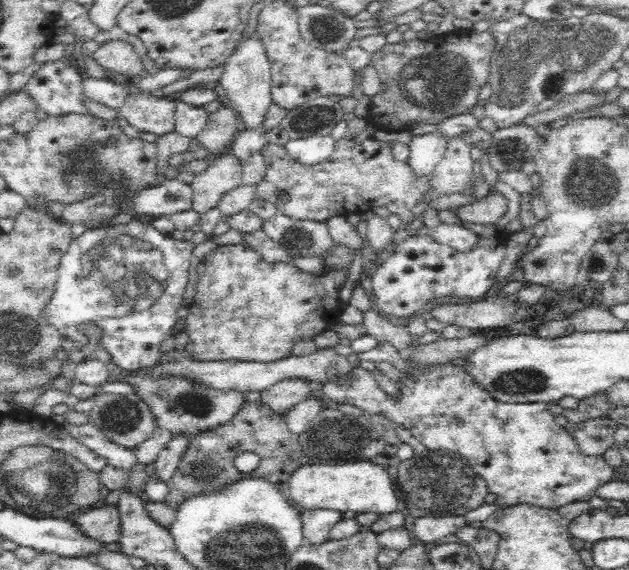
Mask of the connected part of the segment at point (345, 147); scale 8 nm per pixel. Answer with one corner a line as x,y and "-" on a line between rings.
344,136
334,144
331,156
309,166
295,165
285,148
263,148
266,162
265,178
255,185
257,198
271,202
277,212
293,220
326,221
333,216
364,213
377,206
386,206
390,214
397,214
404,224
413,222
411,210
429,190
429,178
415,175
405,162
391,156
390,143
370,136
362,143

